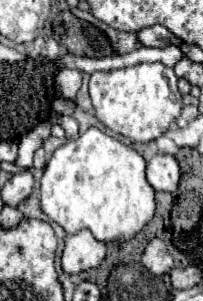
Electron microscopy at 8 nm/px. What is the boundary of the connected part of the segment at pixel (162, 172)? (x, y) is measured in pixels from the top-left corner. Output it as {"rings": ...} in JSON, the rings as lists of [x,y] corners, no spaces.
{"rings":[[[156,154],[146,168],[148,182],[152,184],[154,190],[164,190],[164,192],[176,192],[178,182],[180,182],[180,166],[176,156],[170,154]]]}

